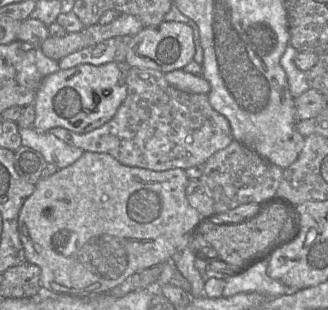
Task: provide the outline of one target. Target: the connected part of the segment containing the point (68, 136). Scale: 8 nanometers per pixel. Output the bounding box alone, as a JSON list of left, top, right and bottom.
[48,68,234,171]

